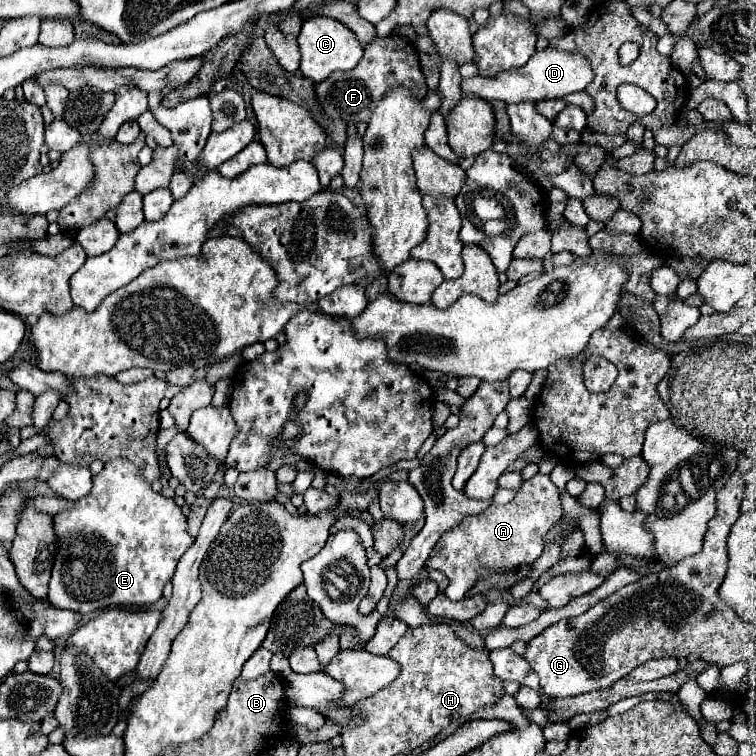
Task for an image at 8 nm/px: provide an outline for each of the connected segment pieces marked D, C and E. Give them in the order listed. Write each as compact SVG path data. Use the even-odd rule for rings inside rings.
M544 48L544 50L538 50L522 68L502 72L498 78L484 78L484 76L464 78L460 86L462 86L464 94L474 94L488 102L502 100L508 104L518 104L518 102L526 102L526 100L540 102L546 98L564 98L566 94L584 90L592 80L594 80L594 72L584 54L564 52L564 50L556 50L556 48Z
M314 16L304 20L302 30L298 34L298 46L302 52L300 70L306 78L314 80L316 84L328 78L336 70L350 70L354 68L362 58L362 44L356 40L354 32L342 26L342 22L326 16Z
M124 458L106 462L104 470L92 478L90 494L74 502L70 510L54 516L58 552L50 578L48 602L54 608L74 610L82 616L120 604L154 604L162 598L164 584L172 580L178 560L194 542L186 528L186 516L176 502L154 492L136 464Z

